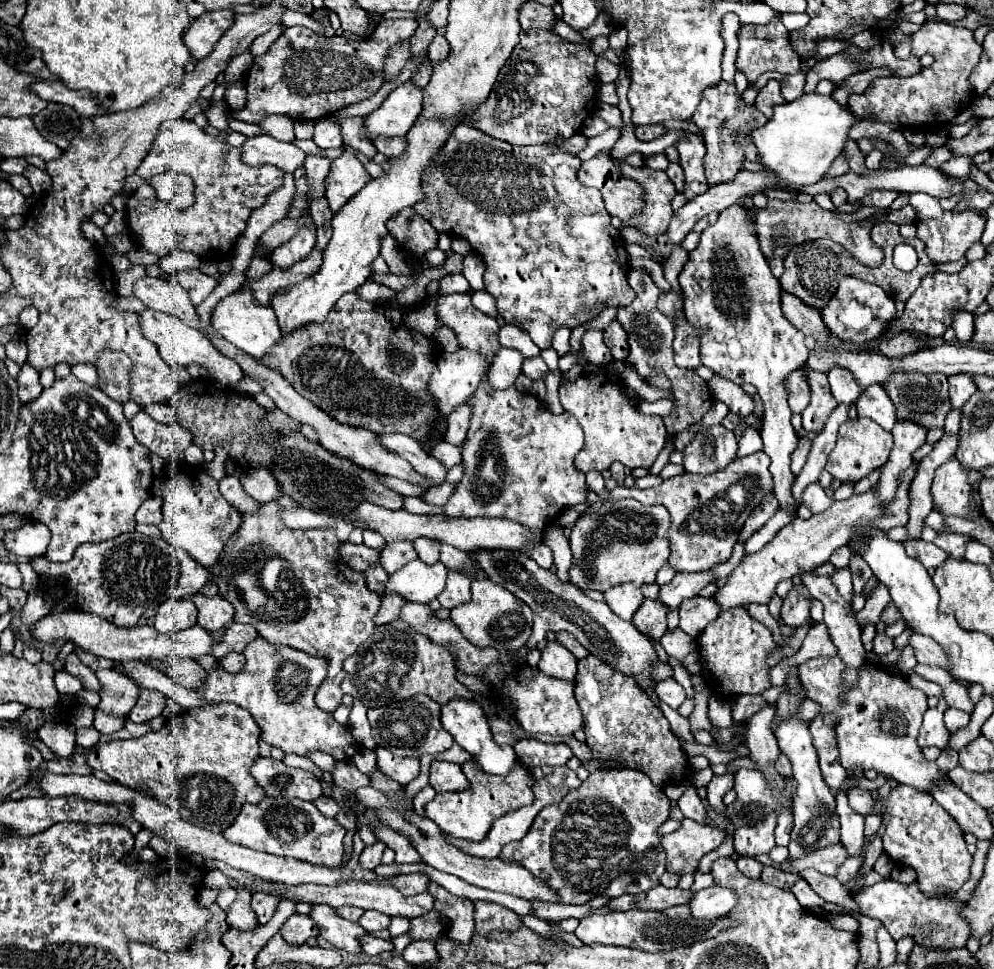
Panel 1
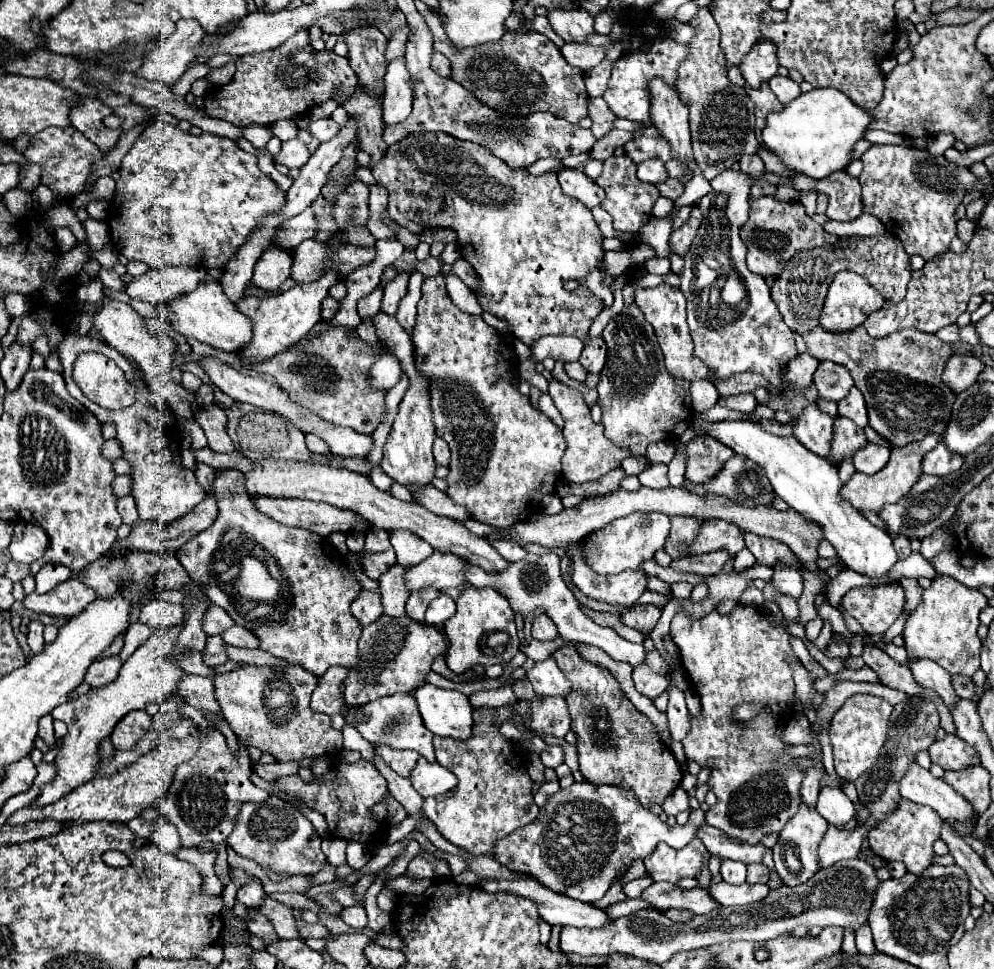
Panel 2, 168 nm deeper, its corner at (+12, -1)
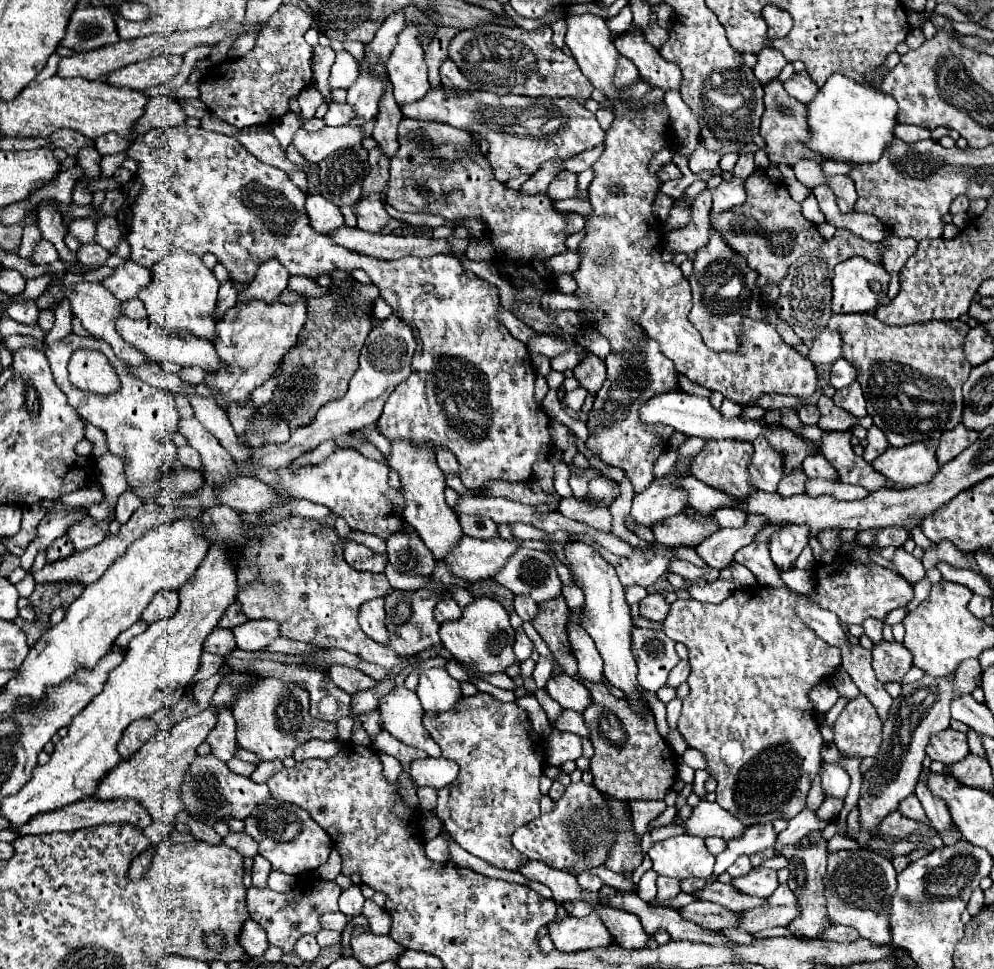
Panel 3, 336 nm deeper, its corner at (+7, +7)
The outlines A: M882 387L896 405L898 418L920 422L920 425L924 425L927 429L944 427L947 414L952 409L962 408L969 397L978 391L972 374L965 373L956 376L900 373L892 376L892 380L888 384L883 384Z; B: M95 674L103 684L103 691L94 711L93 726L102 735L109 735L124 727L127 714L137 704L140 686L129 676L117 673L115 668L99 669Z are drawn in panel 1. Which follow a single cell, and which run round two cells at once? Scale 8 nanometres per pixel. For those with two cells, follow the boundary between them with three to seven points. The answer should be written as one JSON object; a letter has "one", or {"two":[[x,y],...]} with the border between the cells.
{"A":{"two":[[948,376],[947,395],[952,408]]},"B":{"two":[[96,710],[99,709],[112,716],[122,716],[125,718]]}}

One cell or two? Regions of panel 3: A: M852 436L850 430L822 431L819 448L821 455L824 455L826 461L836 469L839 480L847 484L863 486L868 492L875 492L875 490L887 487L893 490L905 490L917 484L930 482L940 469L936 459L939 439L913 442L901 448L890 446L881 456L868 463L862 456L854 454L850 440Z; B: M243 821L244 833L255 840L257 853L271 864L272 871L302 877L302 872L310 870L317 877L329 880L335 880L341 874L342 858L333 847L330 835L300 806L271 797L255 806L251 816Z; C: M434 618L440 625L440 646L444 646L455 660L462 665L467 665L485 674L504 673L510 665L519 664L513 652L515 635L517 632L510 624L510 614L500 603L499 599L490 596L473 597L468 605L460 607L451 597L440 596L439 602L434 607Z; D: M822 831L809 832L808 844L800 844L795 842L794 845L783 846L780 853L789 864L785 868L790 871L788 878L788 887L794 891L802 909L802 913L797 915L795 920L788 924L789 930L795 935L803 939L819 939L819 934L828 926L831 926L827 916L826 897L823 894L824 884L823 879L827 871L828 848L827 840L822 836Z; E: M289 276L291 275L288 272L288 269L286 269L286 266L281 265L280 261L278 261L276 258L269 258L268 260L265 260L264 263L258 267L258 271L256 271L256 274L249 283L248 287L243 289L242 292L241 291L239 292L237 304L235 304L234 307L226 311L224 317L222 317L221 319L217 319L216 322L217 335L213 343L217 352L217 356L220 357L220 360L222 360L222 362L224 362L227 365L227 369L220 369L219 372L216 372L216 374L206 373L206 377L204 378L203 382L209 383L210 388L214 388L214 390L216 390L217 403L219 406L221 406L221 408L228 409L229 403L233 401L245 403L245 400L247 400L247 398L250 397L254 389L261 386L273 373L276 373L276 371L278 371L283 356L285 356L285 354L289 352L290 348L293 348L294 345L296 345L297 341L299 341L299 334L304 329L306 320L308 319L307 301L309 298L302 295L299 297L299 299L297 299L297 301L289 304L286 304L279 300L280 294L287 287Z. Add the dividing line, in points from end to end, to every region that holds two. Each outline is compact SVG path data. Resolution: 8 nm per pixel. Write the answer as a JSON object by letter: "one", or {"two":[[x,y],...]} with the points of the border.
{"A":{"two":[[871,463],[890,483],[890,487]]},"B":{"two":[[332,846],[327,858],[314,872]]},"C":{"two":[[461,607],[461,615],[458,619],[446,620],[441,623]]},"D":"one","E":{"two":[[278,300],[271,302],[246,300],[237,303]]}}

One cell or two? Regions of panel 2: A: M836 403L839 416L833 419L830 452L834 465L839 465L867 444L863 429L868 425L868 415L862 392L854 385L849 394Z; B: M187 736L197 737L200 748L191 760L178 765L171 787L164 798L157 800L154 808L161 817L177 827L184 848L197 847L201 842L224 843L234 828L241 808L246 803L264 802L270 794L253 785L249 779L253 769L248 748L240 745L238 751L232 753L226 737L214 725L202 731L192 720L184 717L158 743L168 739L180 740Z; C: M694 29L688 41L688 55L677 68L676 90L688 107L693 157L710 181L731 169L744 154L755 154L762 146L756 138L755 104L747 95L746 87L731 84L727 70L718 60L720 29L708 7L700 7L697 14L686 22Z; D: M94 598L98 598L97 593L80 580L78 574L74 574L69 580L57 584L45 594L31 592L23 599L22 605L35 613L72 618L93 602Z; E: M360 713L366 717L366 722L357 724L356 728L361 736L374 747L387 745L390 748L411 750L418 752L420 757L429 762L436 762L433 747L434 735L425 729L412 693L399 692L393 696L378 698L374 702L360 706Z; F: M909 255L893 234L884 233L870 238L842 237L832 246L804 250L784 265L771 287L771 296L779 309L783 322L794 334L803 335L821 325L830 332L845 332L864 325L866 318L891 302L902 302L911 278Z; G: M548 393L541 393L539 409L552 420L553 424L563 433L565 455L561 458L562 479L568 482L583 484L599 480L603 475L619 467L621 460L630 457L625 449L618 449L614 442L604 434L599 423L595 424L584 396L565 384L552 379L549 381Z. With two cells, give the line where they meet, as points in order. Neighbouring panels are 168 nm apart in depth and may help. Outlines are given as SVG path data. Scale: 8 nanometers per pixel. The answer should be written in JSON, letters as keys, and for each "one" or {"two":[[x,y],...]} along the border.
{"A":{"two":[[839,416],[848,418],[863,428]]},"B":"one","C":"one","D":"one","E":"one","F":{"two":[[887,303],[862,275],[845,269],[839,271],[828,285],[818,315],[819,324]]},"G":{"two":[[548,393],[562,419],[562,430]]}}

